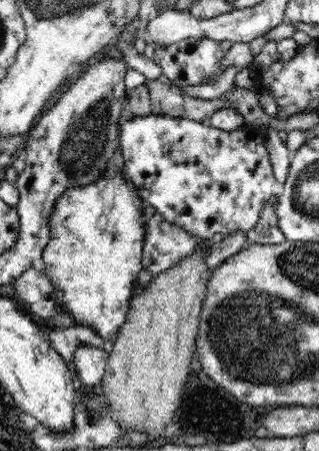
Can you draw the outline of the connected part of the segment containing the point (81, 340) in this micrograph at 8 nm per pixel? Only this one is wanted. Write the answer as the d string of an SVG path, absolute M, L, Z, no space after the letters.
M85 324L73 325L68 328L56 328L47 333L50 344L55 348L55 352L68 363L74 358L75 350L81 344L95 347L103 347L104 341L101 335L97 334L91 326Z

